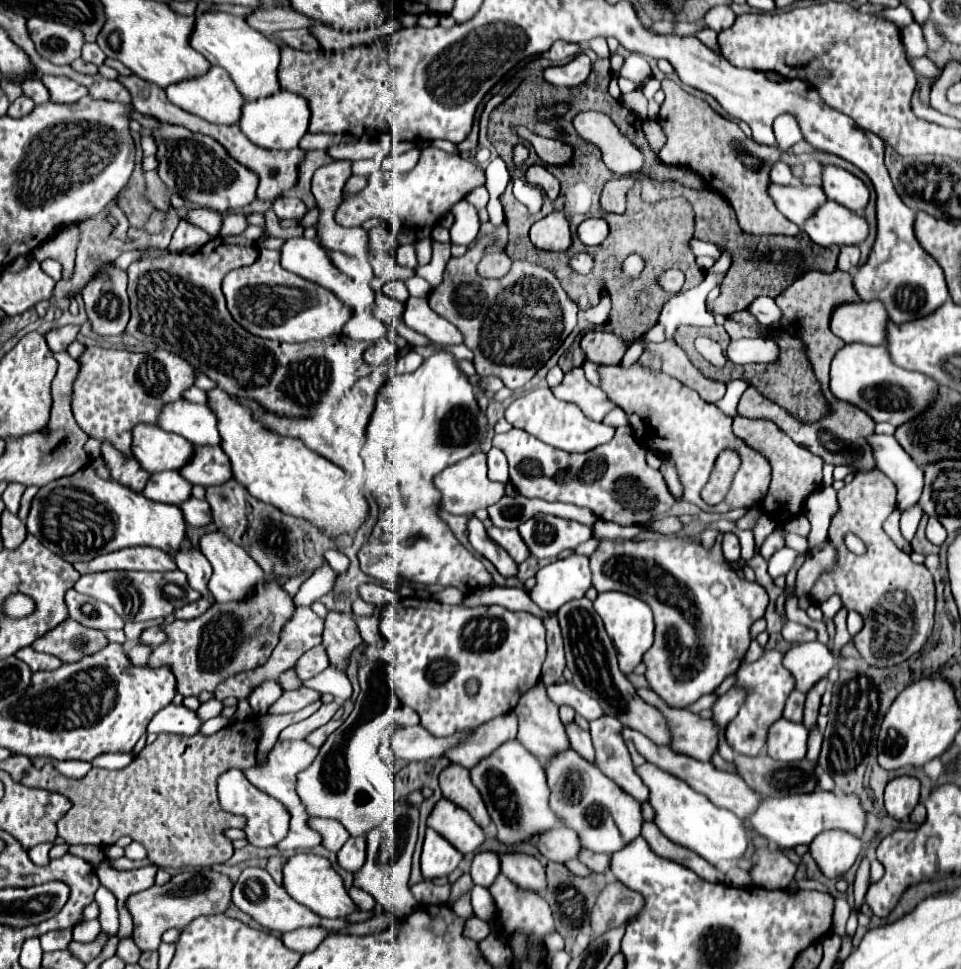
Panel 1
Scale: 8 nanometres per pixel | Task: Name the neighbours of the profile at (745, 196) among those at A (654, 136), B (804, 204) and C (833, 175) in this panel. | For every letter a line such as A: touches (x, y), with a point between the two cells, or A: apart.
A: touches (664, 134)
B: touches (778, 208)
C: apart

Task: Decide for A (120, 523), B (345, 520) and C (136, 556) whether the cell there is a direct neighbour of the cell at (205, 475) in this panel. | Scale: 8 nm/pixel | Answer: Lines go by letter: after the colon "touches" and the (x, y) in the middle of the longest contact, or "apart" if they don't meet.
A: apart
B: touches (228, 459)
C: apart

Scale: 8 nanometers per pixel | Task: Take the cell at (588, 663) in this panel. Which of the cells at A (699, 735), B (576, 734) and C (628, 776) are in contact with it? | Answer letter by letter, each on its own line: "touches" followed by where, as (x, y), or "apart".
A: touches (659, 712)
B: apart
C: touches (616, 719)

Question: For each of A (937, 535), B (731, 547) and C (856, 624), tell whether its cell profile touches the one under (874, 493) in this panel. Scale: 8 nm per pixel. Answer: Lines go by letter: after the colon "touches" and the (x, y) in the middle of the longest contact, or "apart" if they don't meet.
A: apart
B: apart
C: touches (862, 619)

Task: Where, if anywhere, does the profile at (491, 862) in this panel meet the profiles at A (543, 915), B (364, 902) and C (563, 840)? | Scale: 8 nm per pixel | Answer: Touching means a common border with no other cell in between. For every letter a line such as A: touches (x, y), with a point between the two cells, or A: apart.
A: touches (494, 880)
B: apart
C: apart

